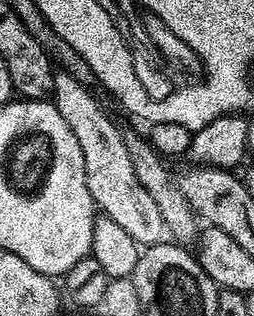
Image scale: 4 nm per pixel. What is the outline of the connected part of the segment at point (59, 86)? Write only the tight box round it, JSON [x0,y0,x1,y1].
[51,70,166,245]

